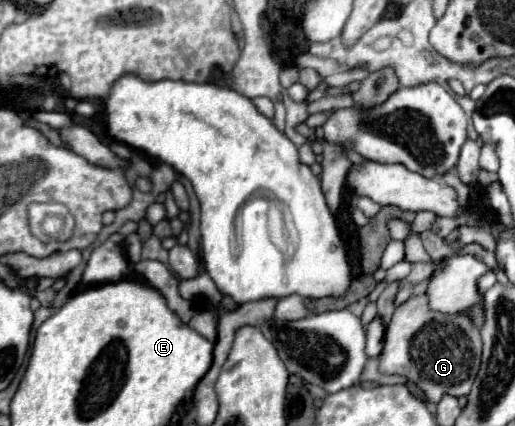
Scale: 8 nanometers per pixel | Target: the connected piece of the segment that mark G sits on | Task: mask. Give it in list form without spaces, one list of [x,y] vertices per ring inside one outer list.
[[[412,296],[396,308],[384,334],[384,348],[378,356],[382,374],[400,374],[416,384],[430,402],[438,404],[442,396],[466,396],[480,368],[482,340],[480,330],[464,316],[446,316],[428,308],[426,296]]]

